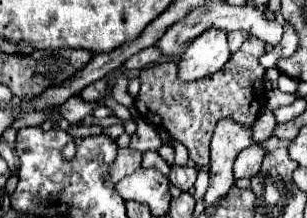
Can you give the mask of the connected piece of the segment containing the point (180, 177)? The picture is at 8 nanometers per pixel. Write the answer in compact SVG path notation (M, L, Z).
M171 166L171 182L179 188L179 190L189 190L193 188L195 180L197 180L197 174L199 174L199 168L189 168L189 166Z

